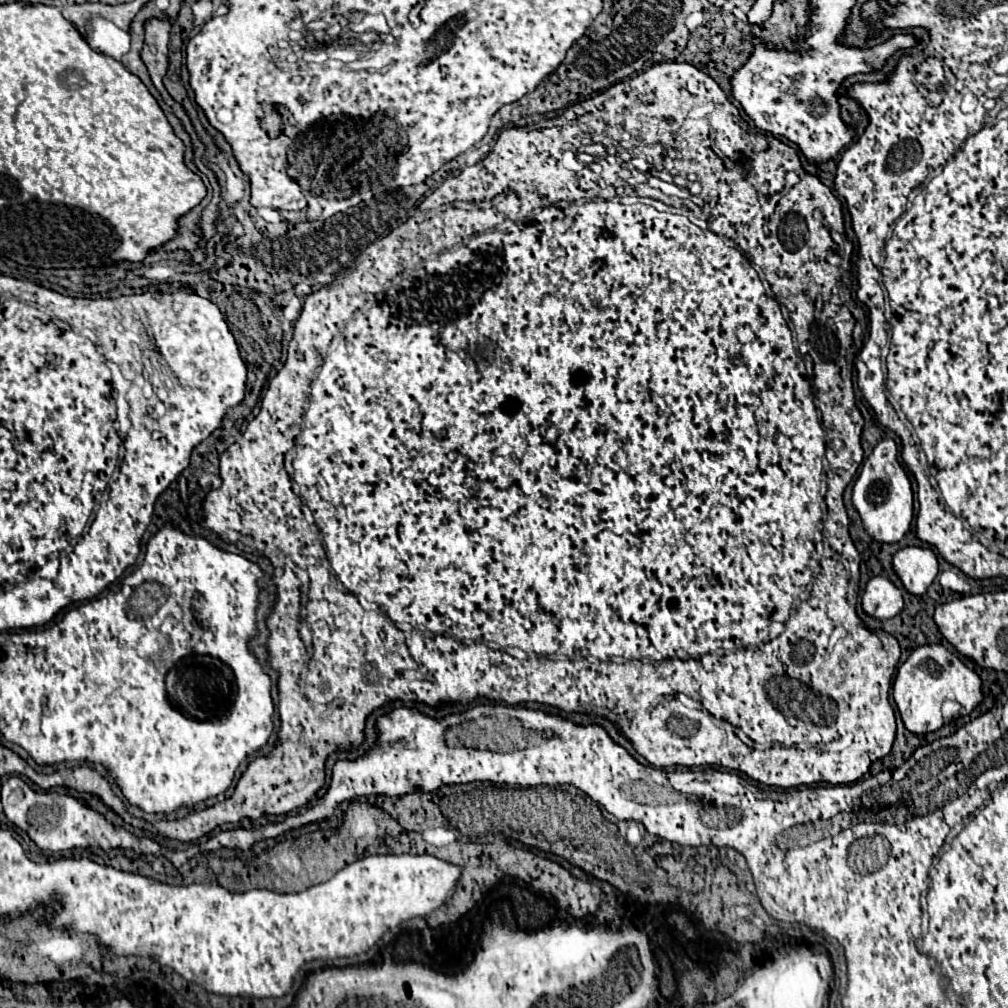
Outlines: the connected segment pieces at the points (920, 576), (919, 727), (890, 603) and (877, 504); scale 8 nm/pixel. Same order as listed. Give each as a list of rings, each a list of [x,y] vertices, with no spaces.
[[[906,546],[894,554],[892,568],[902,580],[904,588],[910,594],[920,596],[938,574],[938,560],[930,548]]]
[[[920,646],[916,648],[908,660],[898,668],[892,696],[900,718],[912,734],[928,734],[938,730],[944,724],[940,716],[940,706],[946,700],[954,700],[962,706],[962,714],[970,714],[976,704],[982,700],[982,682],[976,672],[972,672],[956,654],[950,654],[944,646]]]
[[[874,576],[862,594],[862,610],[878,620],[888,620],[900,614],[904,608],[902,592],[886,578],[886,576]]]
[[[884,438],[876,444],[872,454],[864,460],[860,474],[852,488],[852,504],[860,514],[864,530],[878,542],[894,544],[904,538],[904,534],[910,528],[912,516],[914,516],[914,500],[912,500],[912,488],[910,478],[906,476],[904,468],[898,462],[898,448],[896,442],[890,438]]]

